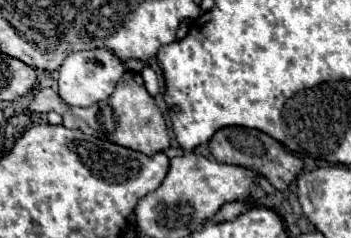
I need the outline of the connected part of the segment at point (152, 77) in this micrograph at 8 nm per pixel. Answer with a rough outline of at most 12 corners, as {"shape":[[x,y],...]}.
{"shape":[[145,65],[140,74],[153,97],[161,94],[161,81],[156,72]]}

